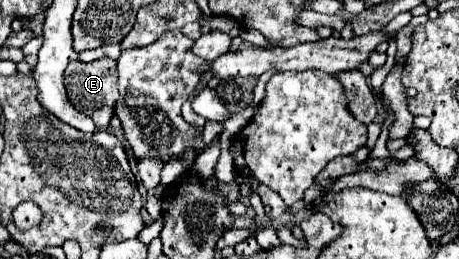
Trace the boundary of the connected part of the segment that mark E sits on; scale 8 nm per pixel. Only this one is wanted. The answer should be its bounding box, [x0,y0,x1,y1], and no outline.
[65,57,117,129]

